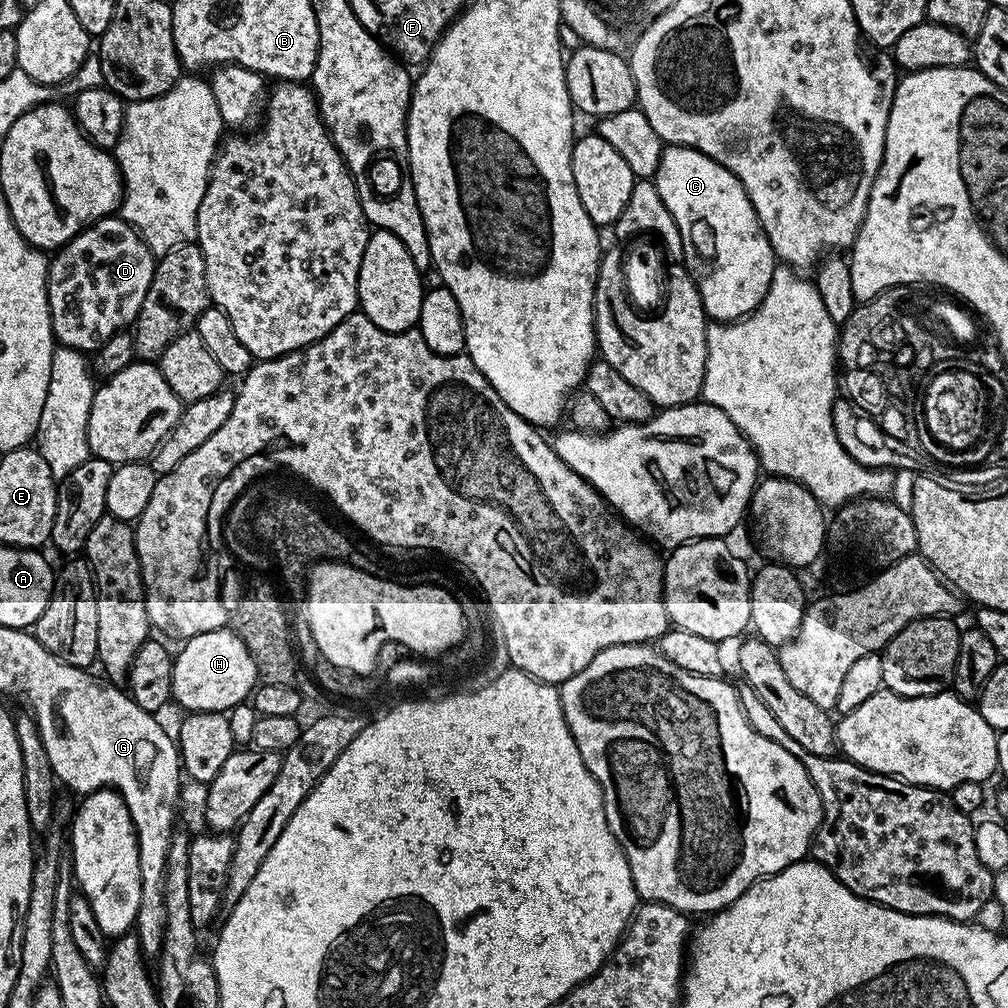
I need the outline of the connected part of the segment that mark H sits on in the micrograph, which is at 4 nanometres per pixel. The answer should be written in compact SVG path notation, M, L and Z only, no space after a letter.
M231 627L210 630L209 633L187 637L183 641L180 653L175 653L172 661L172 700L184 707L185 713L190 712L223 712L225 714L245 703L253 695L258 684L256 663L246 650L246 642Z

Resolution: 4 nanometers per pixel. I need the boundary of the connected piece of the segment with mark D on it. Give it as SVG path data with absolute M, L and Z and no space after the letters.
M105 218L83 228L69 244L58 249L48 266L48 305L53 337L65 348L92 354L114 334L135 325L146 290L150 290L150 278L154 278L156 261L157 257L152 255L146 242L125 220Z

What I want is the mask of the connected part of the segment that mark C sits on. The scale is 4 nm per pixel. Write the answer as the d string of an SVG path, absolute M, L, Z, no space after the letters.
M670 144L662 154L654 183L686 245L683 263L700 291L705 317L712 322L731 322L749 316L766 298L778 261L742 182L698 149Z

